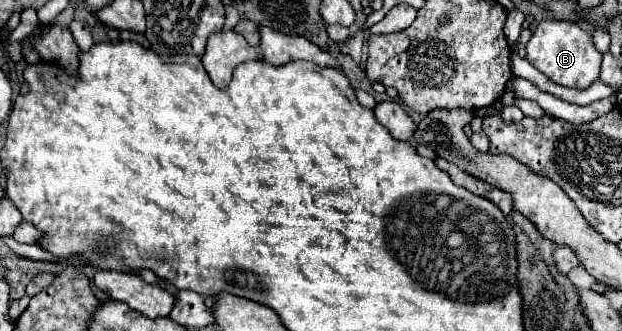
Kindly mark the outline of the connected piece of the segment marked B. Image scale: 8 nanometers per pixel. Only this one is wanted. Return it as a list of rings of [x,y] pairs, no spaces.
[[[569,20],[539,22],[527,44],[527,60],[553,82],[579,90],[589,88],[599,78],[601,66],[601,54],[593,46],[593,36],[585,32],[577,22]]]

